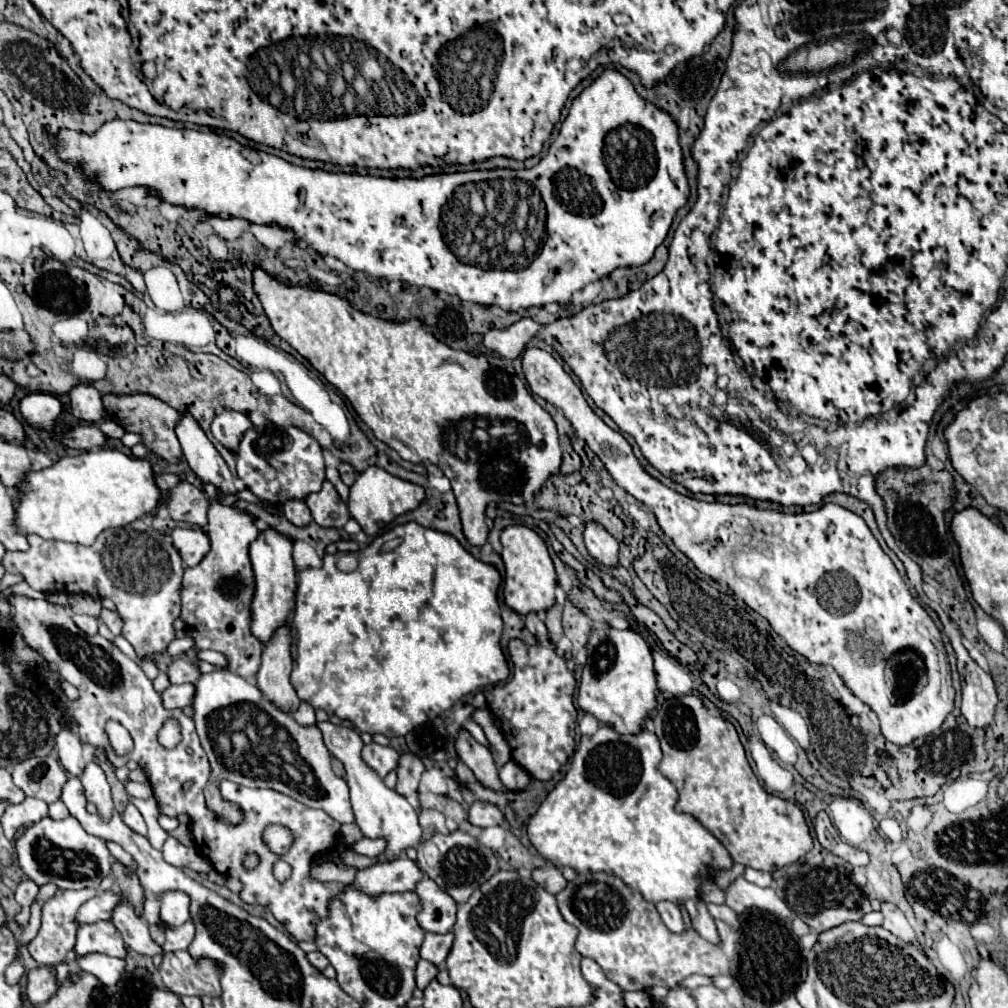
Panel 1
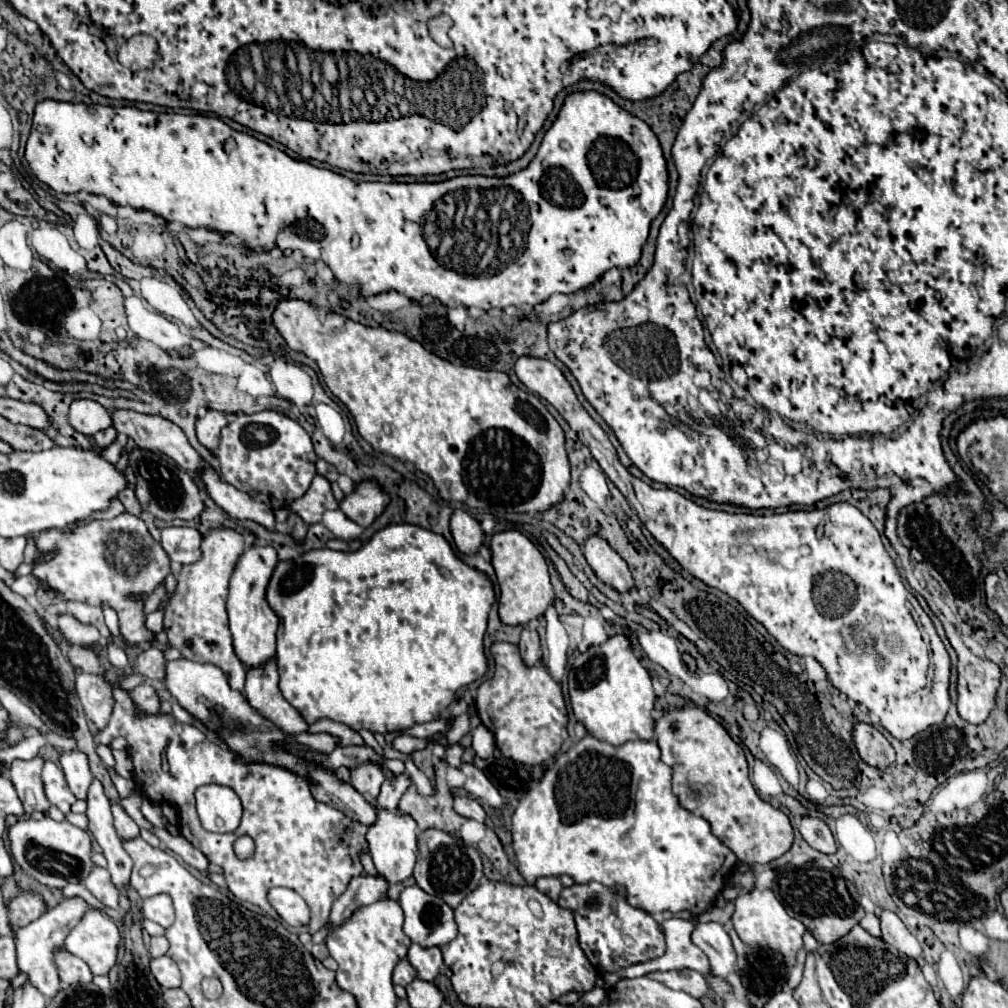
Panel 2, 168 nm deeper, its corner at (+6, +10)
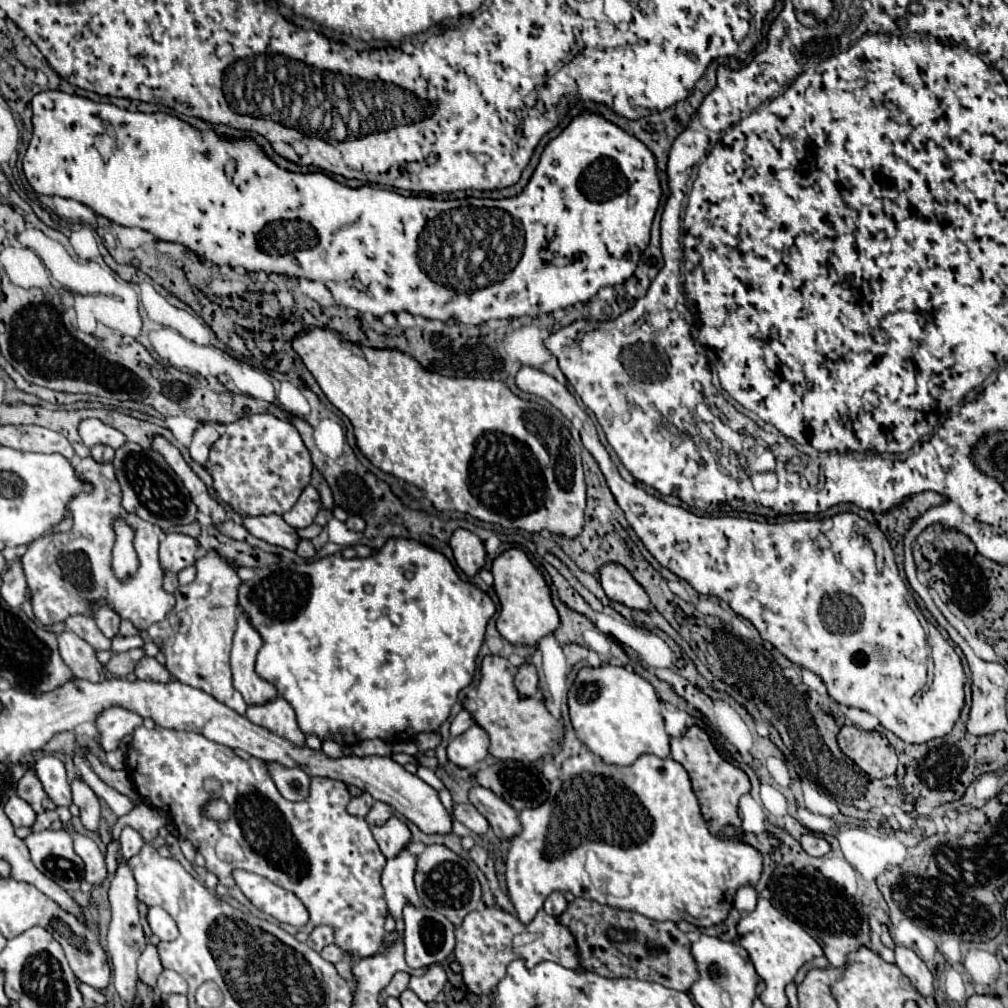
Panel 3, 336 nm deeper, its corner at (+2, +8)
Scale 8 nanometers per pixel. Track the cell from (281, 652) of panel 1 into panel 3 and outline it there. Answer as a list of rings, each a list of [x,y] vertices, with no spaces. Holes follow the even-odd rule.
[[[276,696],[268,704],[250,706],[246,718],[256,726],[262,726],[272,734],[278,734],[284,740],[290,740],[294,746],[306,746],[306,736],[302,734],[302,730],[298,730],[292,706],[280,696]]]

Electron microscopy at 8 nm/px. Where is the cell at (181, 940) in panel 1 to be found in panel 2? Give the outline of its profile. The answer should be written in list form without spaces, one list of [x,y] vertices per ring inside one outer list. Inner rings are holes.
[[[164,934],[162,936],[152,936],[152,944],[150,944],[150,950],[148,950],[152,958],[166,954],[166,948],[168,948],[168,940],[166,940]]]

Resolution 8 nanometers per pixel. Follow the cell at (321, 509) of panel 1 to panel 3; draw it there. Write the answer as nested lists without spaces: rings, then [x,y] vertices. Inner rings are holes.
[[[306,486],[298,498],[298,502],[294,504],[292,510],[288,510],[286,514],[282,514],[282,518],[296,530],[306,528],[314,522],[316,514],[320,510],[320,496],[316,492],[316,488]]]

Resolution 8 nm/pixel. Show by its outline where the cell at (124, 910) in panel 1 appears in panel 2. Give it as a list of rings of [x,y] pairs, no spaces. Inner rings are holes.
[[[96,868],[90,872],[90,876],[86,878],[86,888],[106,906],[106,908],[118,908],[118,888],[114,888],[114,884],[110,884],[110,872],[106,872],[106,868]]]

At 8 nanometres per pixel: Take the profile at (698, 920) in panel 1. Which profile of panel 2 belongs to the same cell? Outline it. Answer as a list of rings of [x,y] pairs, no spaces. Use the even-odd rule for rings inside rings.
[[[698,922],[692,932],[692,942],[704,950],[710,960],[712,972],[718,976],[728,976],[734,970],[736,954],[732,948],[732,940],[726,934],[724,926],[718,922]]]

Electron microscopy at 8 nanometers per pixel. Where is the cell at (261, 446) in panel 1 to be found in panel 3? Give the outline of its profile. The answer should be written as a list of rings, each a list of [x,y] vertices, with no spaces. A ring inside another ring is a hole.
[[[256,414],[224,426],[222,436],[210,448],[206,470],[212,474],[218,498],[246,518],[290,510],[310,482],[312,460],[292,424],[270,414]]]

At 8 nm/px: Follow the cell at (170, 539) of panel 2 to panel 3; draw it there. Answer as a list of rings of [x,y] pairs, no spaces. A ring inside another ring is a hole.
[[[166,534],[164,540],[160,542],[160,566],[166,574],[178,574],[180,570],[184,570],[186,566],[192,566],[194,560],[194,552],[198,548],[198,542],[192,536],[186,534]]]

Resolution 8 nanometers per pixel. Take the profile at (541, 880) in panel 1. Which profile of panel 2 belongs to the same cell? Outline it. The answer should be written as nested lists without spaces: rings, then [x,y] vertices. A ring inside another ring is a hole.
[[[544,876],[542,880],[536,880],[536,888],[544,894],[548,894],[552,900],[558,900],[560,892],[562,892],[562,884],[560,884],[560,878],[556,876]]]

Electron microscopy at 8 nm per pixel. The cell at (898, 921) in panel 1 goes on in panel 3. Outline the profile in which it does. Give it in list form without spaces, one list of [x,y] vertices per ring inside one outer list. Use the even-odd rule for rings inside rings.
[[[896,948],[896,966],[910,978],[910,982],[914,982],[914,988],[926,998],[930,1000],[934,996],[934,986],[932,986],[932,974],[926,968],[926,964],[908,948]]]

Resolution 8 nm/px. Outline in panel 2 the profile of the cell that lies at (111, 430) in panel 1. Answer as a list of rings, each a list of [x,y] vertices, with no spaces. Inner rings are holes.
[[[110,426],[110,428],[102,430],[102,432],[98,432],[94,438],[96,438],[96,444],[98,444],[100,448],[106,448],[106,446],[110,446],[110,444],[114,442],[114,438],[116,438],[116,428]]]

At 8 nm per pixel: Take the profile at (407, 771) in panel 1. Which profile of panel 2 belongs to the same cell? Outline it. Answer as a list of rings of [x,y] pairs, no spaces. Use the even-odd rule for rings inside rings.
[[[402,772],[402,774],[388,774],[388,778],[382,784],[380,796],[376,800],[378,806],[388,808],[388,810],[396,810],[402,794],[408,790],[410,784],[412,784],[412,780],[410,780],[410,776],[406,772]]]

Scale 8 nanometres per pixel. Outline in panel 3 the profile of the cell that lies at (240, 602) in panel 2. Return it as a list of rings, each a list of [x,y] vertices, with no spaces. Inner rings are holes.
[[[240,614],[238,628],[234,634],[230,664],[232,664],[234,688],[242,694],[242,698],[248,706],[262,706],[278,696],[274,686],[268,684],[266,680],[262,680],[254,672],[256,654],[258,654],[260,646],[262,646],[260,634],[250,626],[248,618],[244,614]]]

